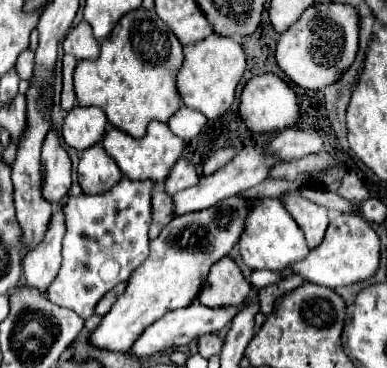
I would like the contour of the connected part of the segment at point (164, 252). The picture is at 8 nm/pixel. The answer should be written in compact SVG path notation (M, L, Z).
M231 196L211 208L175 216L173 222L169 222L169 226L165 226L165 230L159 234L159 238L151 240L149 258L131 274L127 290L117 298L109 314L103 316L101 324L91 334L91 342L97 348L127 350L157 318L169 310L189 306L205 284L211 264L227 256L229 250L239 242L239 236L245 232L247 214L249 200Z

